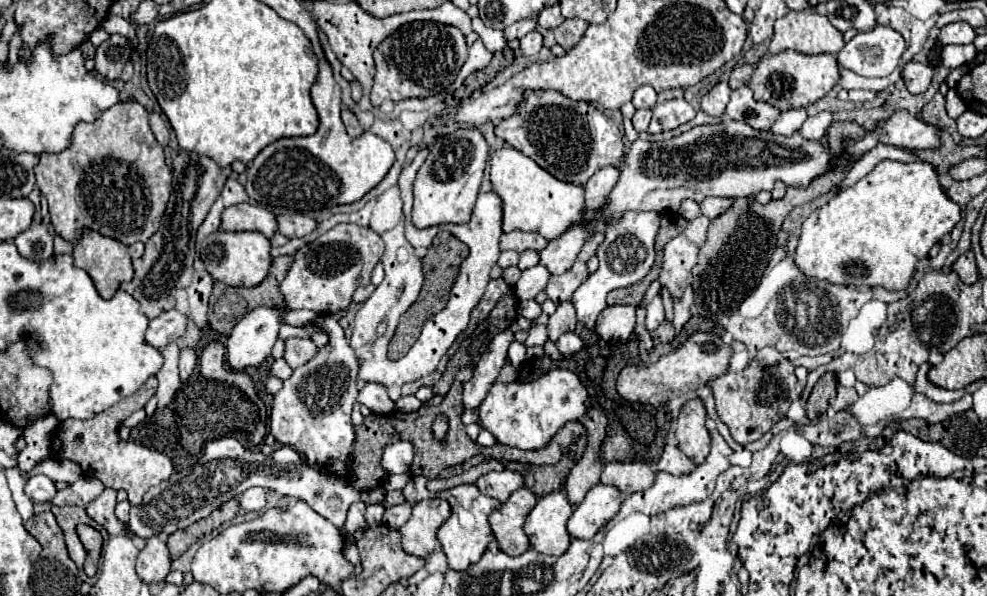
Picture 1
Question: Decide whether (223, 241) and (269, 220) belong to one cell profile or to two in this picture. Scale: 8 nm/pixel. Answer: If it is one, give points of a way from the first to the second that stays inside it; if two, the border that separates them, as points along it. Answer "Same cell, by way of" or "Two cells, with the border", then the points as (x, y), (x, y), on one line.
Two cells, with the border (218, 229), (229, 232), (255, 231), (258, 233), (262, 233), (262, 235), (265, 235), (269, 238)

